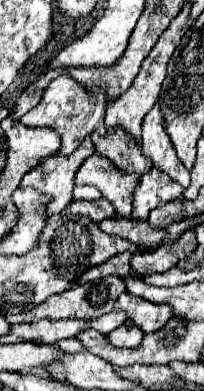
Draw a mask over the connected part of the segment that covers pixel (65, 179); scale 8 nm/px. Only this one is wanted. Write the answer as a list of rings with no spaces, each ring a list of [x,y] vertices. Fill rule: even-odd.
[[[87,137],[71,155],[51,155],[39,167],[35,167],[29,175],[23,177],[21,187],[31,185],[37,191],[45,191],[53,195],[53,201],[47,205],[49,215],[61,213],[67,203],[73,201],[75,187],[75,171],[79,171],[81,163],[95,153],[91,139]]]

